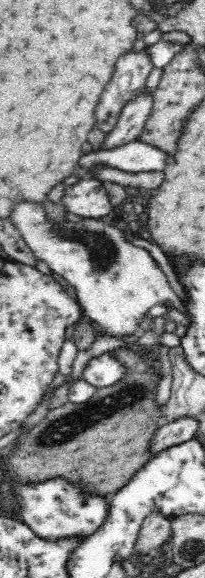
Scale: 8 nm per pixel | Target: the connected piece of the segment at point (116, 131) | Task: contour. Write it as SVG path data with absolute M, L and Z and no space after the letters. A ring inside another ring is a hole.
M143 92L128 106L124 106L116 126L109 134L105 134L104 143L98 146L98 151L112 150L137 141L144 131L152 106L153 96L147 96Z

